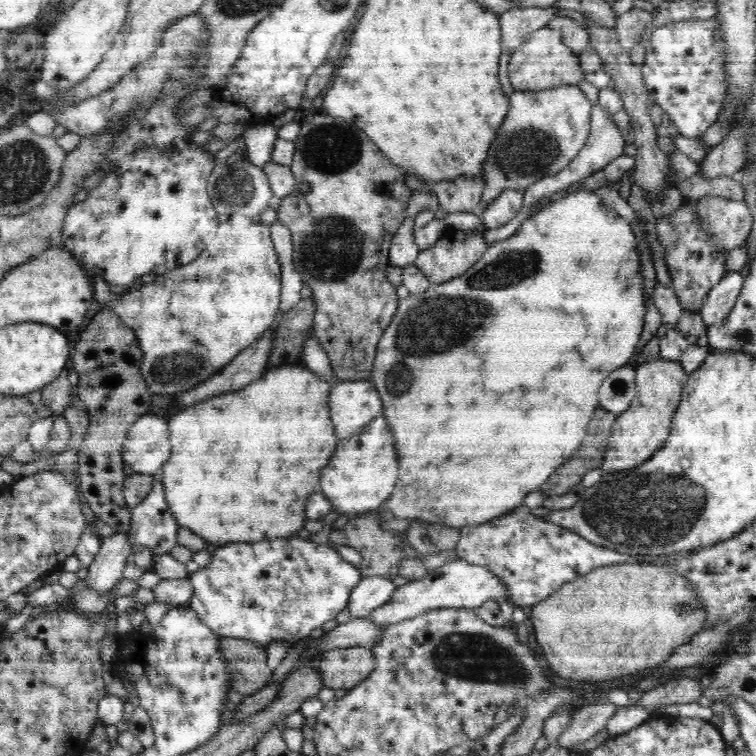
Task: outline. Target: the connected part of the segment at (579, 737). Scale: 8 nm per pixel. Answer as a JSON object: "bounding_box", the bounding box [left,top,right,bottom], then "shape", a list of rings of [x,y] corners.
{"bounding_box":[557,702,618,750],"shape":[[[604,702],[604,704],[589,705],[578,710],[571,717],[571,724],[557,739],[558,746],[569,750],[575,745],[591,740],[606,727],[608,720],[618,709],[615,704]]]}

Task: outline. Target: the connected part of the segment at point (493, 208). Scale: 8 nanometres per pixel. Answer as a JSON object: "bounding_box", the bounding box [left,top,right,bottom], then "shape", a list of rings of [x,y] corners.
{"bounding_box":[481,190,524,230],"shape":[[[506,190],[492,200],[484,212],[481,212],[481,219],[486,230],[494,230],[506,225],[510,220],[520,214],[524,206],[524,192]]]}

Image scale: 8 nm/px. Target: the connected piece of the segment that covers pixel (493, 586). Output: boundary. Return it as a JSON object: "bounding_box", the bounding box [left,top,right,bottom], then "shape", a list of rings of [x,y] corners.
{"bounding_box":[366,558,511,626],"shape":[[[456,558],[434,570],[427,571],[421,579],[402,581],[398,584],[396,592],[392,594],[390,602],[372,610],[366,617],[370,617],[378,625],[388,626],[432,610],[443,608],[475,610],[490,600],[496,603],[510,603],[511,596],[508,595],[508,586],[504,583],[504,579],[494,575],[490,569]]]}

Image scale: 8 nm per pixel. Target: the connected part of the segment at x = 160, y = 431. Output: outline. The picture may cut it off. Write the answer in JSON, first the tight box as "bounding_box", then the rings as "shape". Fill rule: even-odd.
{"bounding_box":[122,415,170,474],"shape":[[[158,415],[140,416],[130,428],[122,448],[122,462],[136,473],[157,474],[170,458],[168,421]]]}

